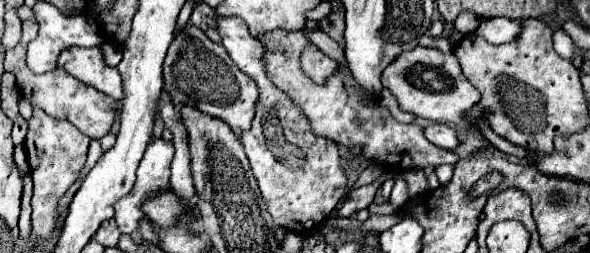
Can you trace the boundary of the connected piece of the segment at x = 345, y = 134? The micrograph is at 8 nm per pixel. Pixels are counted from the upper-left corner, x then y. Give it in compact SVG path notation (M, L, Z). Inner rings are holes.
M276 30L276 34L268 34L264 50L266 50L266 66L268 76L276 82L276 86L284 88L288 96L294 98L296 104L304 108L304 114L310 120L312 130L316 134L336 140L338 144L346 148L360 148L360 156L364 160L370 160L378 166L382 166L390 174L408 172L408 170L424 170L428 166L442 166L442 164L456 164L460 156L452 150L444 150L434 146L426 140L424 130L418 124L400 124L394 120L394 116L384 108L370 92L366 92L350 74L346 60L338 62L336 72L332 78L328 78L322 86L316 84L312 78L308 78L300 68L300 56L304 52L304 46L312 44L308 34L298 32L282 32Z

